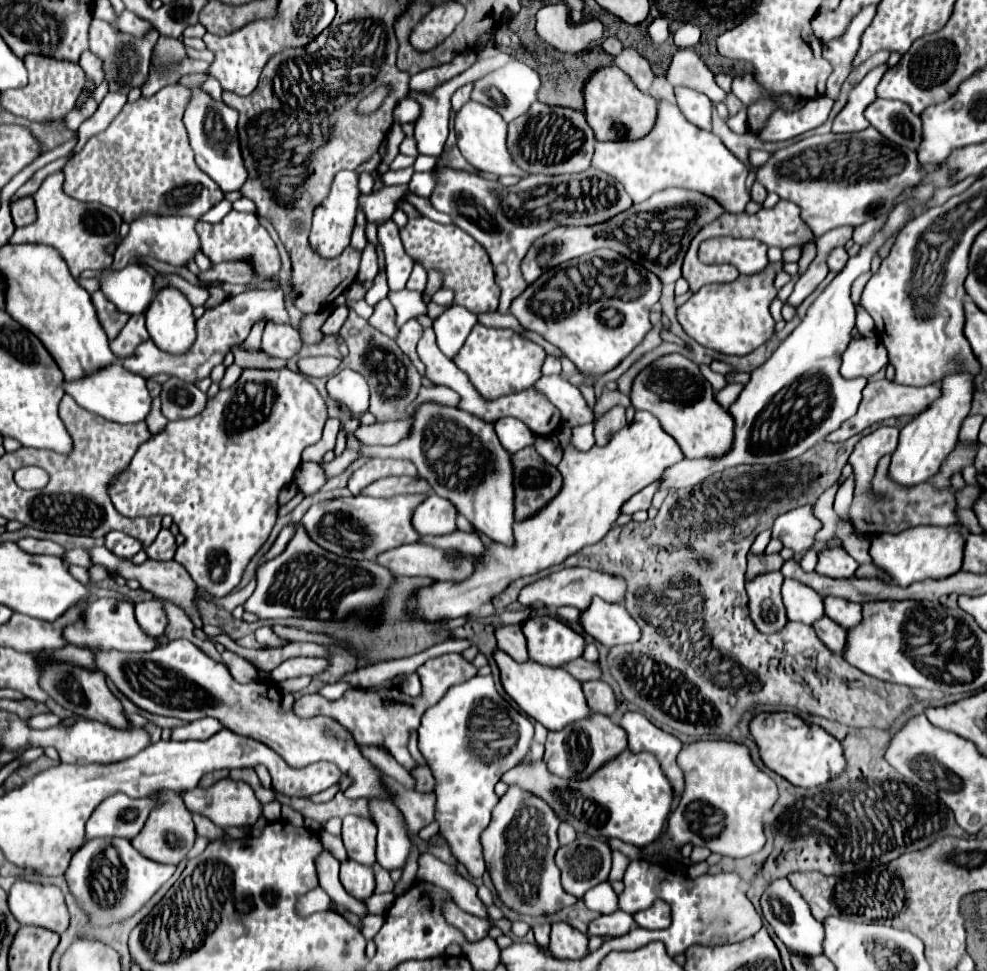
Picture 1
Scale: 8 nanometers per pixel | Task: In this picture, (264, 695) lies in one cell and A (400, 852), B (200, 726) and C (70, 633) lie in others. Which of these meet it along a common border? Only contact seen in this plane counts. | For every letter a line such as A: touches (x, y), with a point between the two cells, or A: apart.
A: touches (382, 798)
B: touches (207, 716)
C: touches (124, 651)

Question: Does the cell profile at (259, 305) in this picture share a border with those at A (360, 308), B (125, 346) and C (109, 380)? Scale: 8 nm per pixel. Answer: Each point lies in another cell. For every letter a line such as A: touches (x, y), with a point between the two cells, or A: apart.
A: apart
B: touches (134, 349)
C: touches (130, 370)

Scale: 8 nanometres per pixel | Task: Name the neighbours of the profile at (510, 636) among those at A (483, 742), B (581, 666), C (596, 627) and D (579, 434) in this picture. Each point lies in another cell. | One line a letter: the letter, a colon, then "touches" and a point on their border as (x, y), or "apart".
A: apart
B: apart
C: apart
D: apart

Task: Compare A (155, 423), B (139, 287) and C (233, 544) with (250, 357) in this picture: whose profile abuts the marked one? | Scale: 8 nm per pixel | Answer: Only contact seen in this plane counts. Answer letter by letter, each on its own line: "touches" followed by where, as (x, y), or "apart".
A: apart
B: apart
C: touches (264, 368)

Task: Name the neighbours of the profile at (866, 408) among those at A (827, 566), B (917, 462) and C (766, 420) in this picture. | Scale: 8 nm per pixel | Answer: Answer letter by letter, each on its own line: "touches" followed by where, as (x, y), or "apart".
A: apart
B: touches (928, 403)
C: touches (851, 416)

